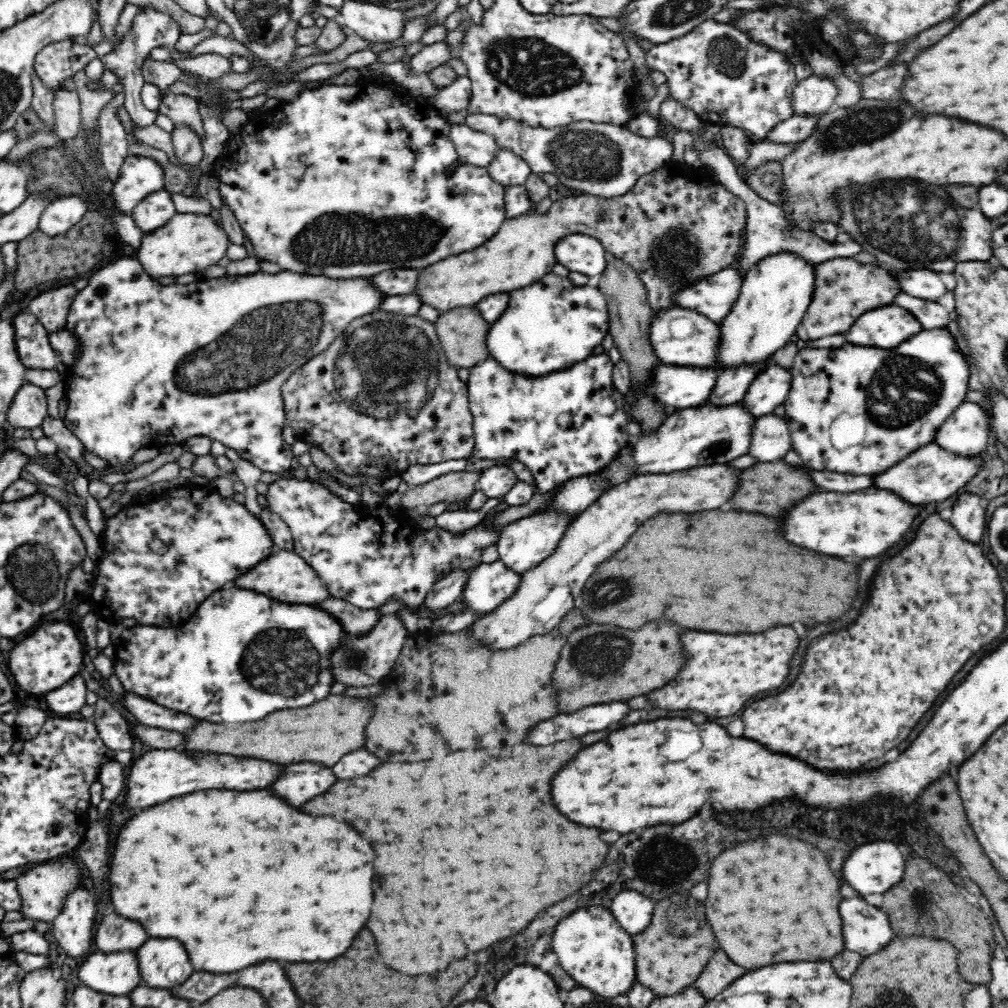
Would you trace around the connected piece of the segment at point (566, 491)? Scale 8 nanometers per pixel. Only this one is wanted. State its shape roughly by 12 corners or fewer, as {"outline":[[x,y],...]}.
{"outline":[[597,473],[564,482],[548,507],[580,514],[604,494]]}

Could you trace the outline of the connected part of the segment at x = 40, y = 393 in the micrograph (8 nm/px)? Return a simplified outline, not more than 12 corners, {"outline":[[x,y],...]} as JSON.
{"outline":[[26,382],[7,420],[36,428],[47,416],[46,389]]}

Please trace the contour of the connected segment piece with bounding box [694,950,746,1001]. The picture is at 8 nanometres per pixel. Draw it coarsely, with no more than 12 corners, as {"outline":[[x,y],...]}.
{"outline":[[716,952],[694,987],[714,1000],[746,972]]}

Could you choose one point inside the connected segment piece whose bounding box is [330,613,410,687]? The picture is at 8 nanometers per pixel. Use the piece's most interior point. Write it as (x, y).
(365, 661)

